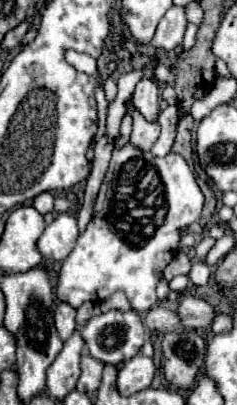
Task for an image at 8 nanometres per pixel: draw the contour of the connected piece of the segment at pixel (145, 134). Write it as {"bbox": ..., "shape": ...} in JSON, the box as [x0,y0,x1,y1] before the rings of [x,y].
{"bbox":[131,109,159,151],"shape":[[[131,109],[131,117],[133,117],[133,131],[131,131],[131,145],[135,145],[137,149],[149,151],[155,143],[155,139],[159,137],[159,123],[149,123],[145,121],[135,109]]]}

